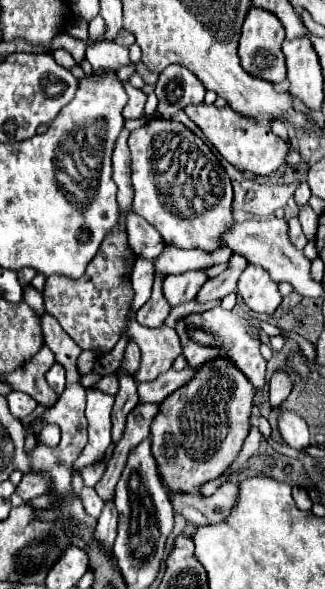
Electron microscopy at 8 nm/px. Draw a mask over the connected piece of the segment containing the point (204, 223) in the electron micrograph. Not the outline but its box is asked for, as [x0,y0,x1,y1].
[128,119,234,253]

